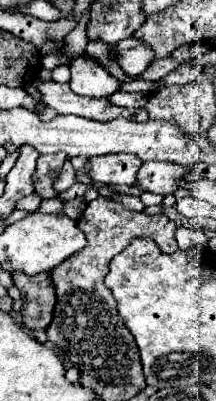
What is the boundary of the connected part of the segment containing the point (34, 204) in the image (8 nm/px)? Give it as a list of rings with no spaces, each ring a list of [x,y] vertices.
[[[30,194],[30,196],[24,196],[22,200],[16,202],[16,209],[24,210],[24,212],[36,212],[40,208],[40,202],[42,202],[40,196]]]

